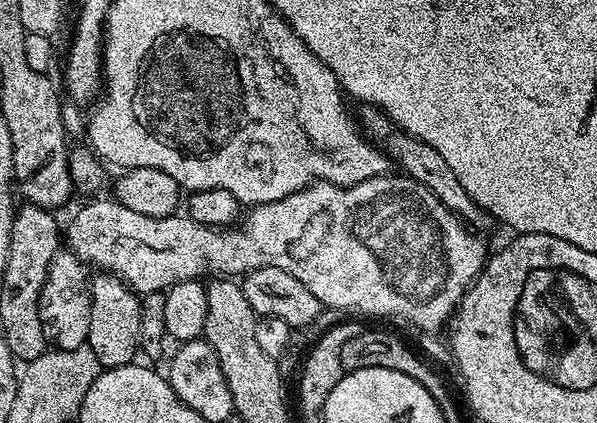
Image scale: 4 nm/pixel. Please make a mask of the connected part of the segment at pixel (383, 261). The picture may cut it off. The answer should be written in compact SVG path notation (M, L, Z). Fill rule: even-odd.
M389 173L370 177L366 181L358 181L356 185L349 187L339 187L333 183L321 183L319 181L312 183L309 187L303 187L300 191L290 193L290 197L282 197L278 201L269 203L258 203L251 208L252 211L239 225L233 225L227 229L219 227L207 227L198 221L189 219L187 214L177 213L167 215L159 219L158 217L146 217L146 213L134 213L134 209L126 209L126 205L117 203L115 198L100 199L93 198L93 203L88 203L72 220L66 223L66 247L71 250L81 262L92 269L99 269L101 272L116 275L122 282L127 283L137 296L154 295L163 292L176 283L181 283L187 279L200 279L207 277L243 277L248 272L258 269L259 267L273 267L274 269L286 269L290 277L298 277L314 297L325 307L333 307L336 311L361 311L364 315L393 315L396 319L405 319L408 323L413 323L420 333L436 333L439 327L451 320L455 310L460 306L460 301L468 291L468 286L476 280L483 269L485 262L490 254L490 248L483 243L481 236L473 231L468 224L454 214L426 185L422 185L416 179L409 179L403 173Z

